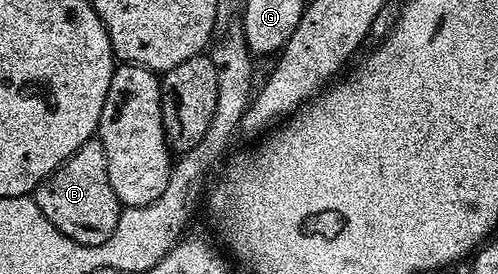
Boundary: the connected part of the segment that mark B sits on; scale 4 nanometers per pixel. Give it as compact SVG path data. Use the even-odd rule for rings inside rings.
M96 137L87 139L53 175L47 175L36 187L34 198L54 229L82 245L102 245L114 233L122 210L110 186L110 173L106 173L106 153Z

